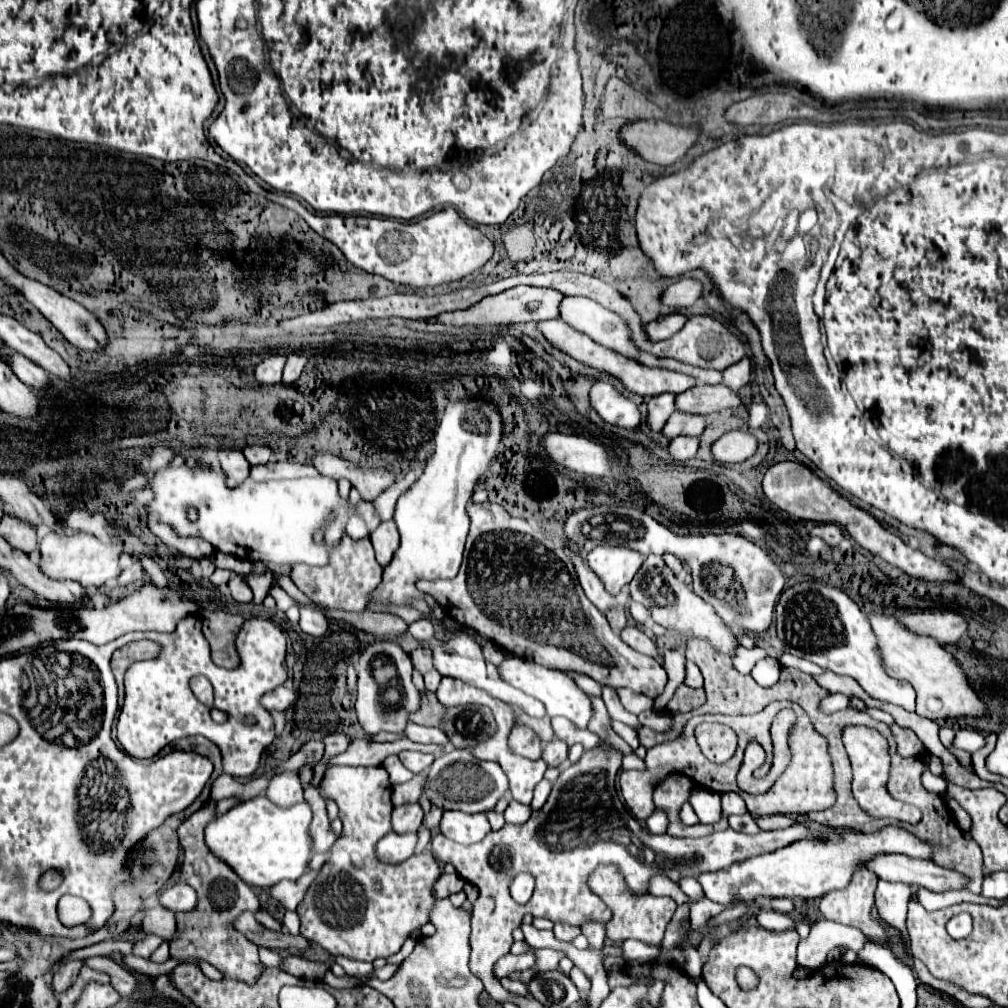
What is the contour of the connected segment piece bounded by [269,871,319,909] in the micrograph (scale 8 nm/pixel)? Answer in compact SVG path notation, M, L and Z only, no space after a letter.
M307 871L303 877L299 877L297 881L281 881L279 885L271 887L269 893L281 901L287 909L297 909L297 905L303 901L307 889L311 887L311 883L315 881L315 877L319 875L319 871Z

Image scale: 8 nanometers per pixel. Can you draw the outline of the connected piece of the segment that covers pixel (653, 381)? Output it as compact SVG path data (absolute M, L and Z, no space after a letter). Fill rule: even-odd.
M551 319L551 321L541 321L537 325L537 329L545 335L545 339L557 347L561 347L565 353L569 353L571 357L575 357L577 361L585 363L585 365L591 365L599 371L607 371L615 377L619 377L625 385L625 389L629 391L637 391L639 395L643 397L653 397L653 395L659 395L659 393L665 393L665 391L671 391L671 393L683 393L687 389L691 389L697 379L691 377L691 375L685 375L685 373L677 373L677 371L669 371L669 369L657 369L657 367L645 367L621 353L615 353L613 349L607 349L603 345L599 345L597 341L593 341L591 337L587 337L585 333L579 333L577 329L571 329L571 325L567 325L563 319Z

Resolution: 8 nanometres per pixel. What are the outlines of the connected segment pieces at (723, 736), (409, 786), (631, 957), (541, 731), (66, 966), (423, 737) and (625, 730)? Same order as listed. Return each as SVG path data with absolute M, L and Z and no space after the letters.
M719 723L697 725L697 743L711 763L725 763L735 755L737 735Z
M417 773L411 781L403 783L403 785L395 785L393 787L393 805L403 805L403 803L411 803L411 801L419 801L421 793L423 793L423 785L425 785L427 773Z
M627 939L621 945L621 951L623 951L621 957L625 961L655 961L655 957L663 955L661 947L651 947L641 941L635 941L635 939Z
M525 715L525 717L521 717L521 719L517 719L517 723L525 723L525 725L529 725L543 741L549 741L551 737L553 737L553 731L551 731L551 723L549 723L549 719L547 717L543 717L543 719L533 719L533 717L529 717L529 715Z
M67 959L65 963L61 963L57 973L53 975L53 989L55 989L55 993L61 993L61 991L69 989L71 983L77 979L77 973L79 973L79 969L83 965L85 965L85 959Z
M407 723L405 735L415 743L437 743L437 745L447 743L447 735L443 735L439 729L423 727L423 725L415 725L415 723Z
M611 721L611 727L613 727L613 731L615 731L621 739L625 739L625 741L631 745L631 749L637 749L637 747L639 747L639 739L637 739L635 729L631 729L631 727L627 727L627 725L619 723L619 721Z

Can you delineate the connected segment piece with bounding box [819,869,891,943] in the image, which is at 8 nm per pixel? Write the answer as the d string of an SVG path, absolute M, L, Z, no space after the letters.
M861 869L851 879L851 885L821 897L819 913L823 913L823 917L829 921L837 921L837 923L861 929L865 937L873 941L889 943L891 935L887 933L885 925L881 925L871 915L875 887L877 883L875 879L871 879L871 871Z

